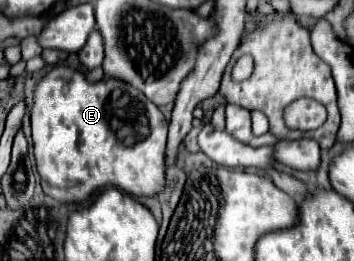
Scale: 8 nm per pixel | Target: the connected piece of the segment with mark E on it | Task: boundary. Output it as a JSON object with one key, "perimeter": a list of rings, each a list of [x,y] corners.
{"perimeter":[[[55,67],[51,69],[37,85],[35,89],[35,99],[33,99],[33,111],[31,111],[31,127],[33,127],[33,155],[35,155],[35,167],[37,173],[41,177],[41,187],[43,191],[63,203],[81,203],[85,199],[89,199],[97,189],[103,187],[117,187],[119,191],[125,191],[133,197],[155,197],[165,189],[165,147],[167,147],[167,121],[163,117],[163,113],[159,111],[157,105],[153,105],[151,101],[145,99],[145,95],[141,91],[137,91],[135,87],[131,87],[125,81],[119,79],[107,79],[107,81],[99,81],[99,83],[89,83],[85,79],[83,73],[73,71],[69,67]]]}

